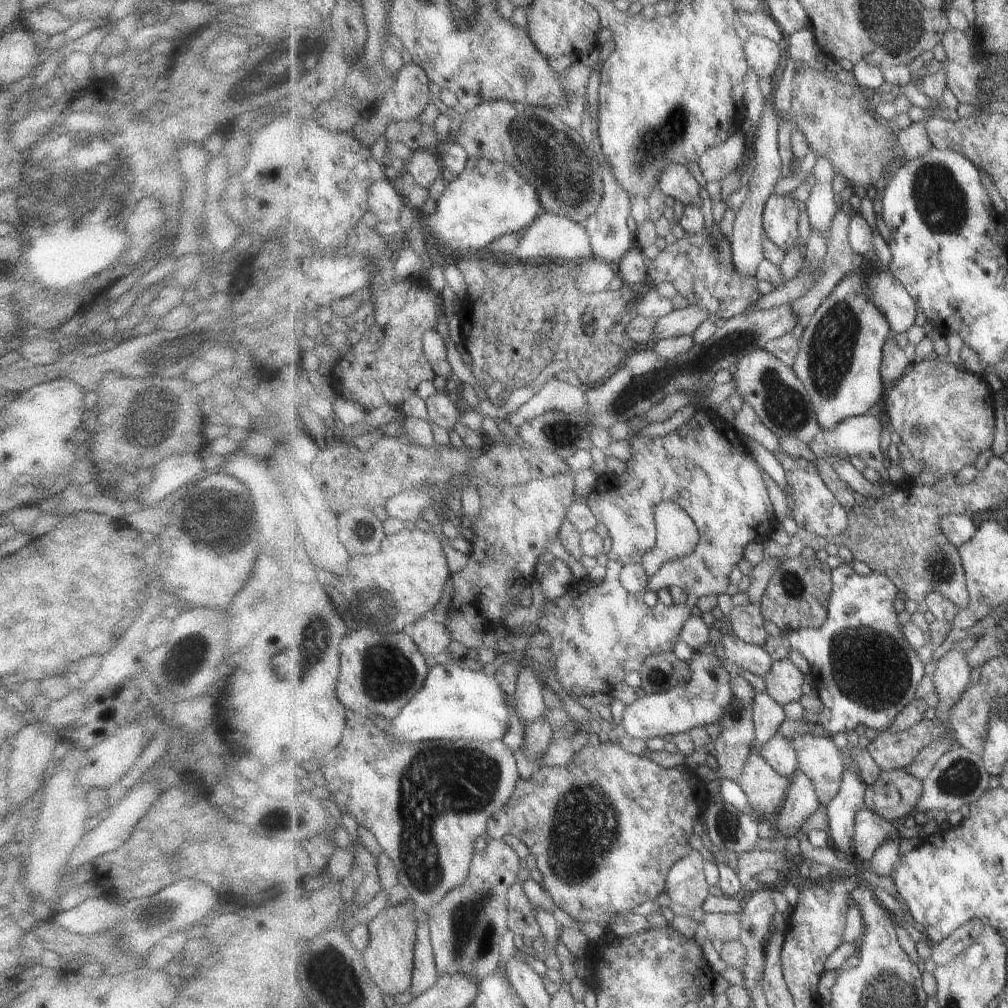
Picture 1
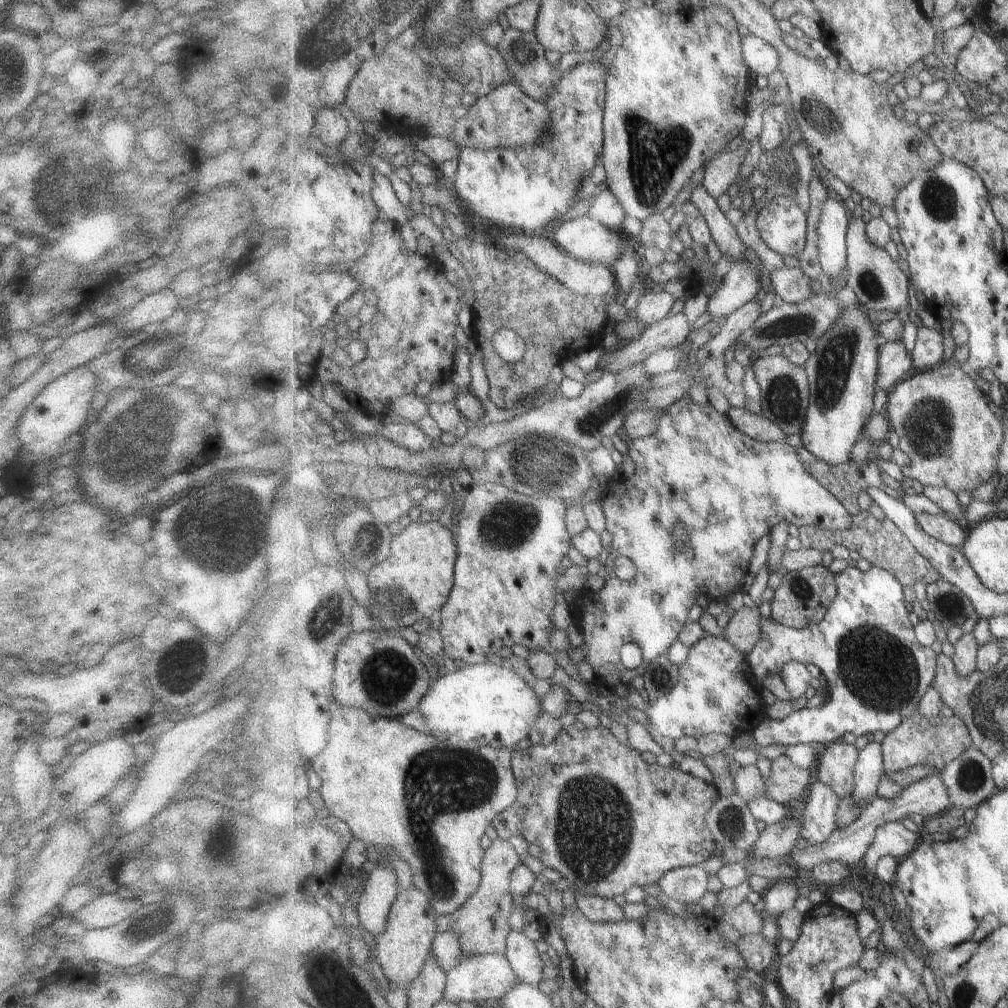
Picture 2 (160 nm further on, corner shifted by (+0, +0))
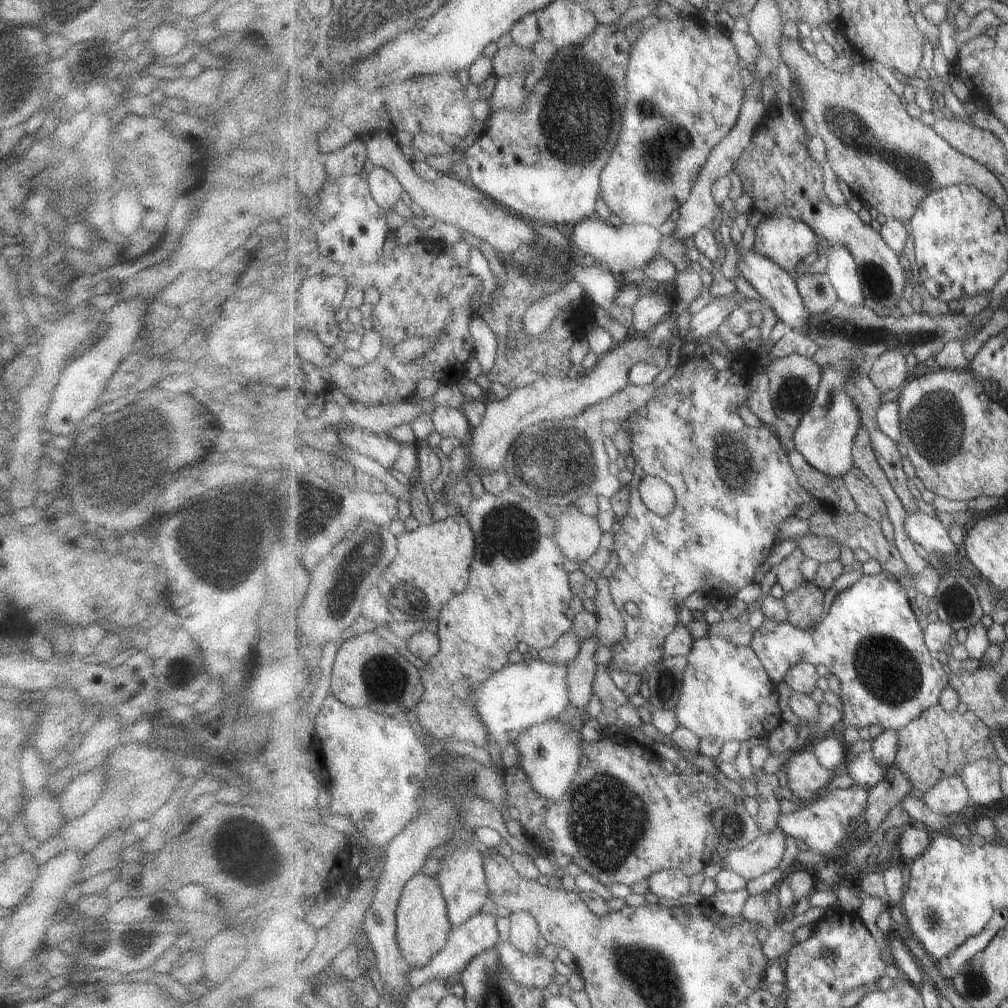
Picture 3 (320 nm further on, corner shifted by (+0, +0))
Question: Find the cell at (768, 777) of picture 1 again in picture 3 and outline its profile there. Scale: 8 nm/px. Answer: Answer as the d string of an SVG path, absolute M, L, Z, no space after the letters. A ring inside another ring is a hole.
M811 746L801 748L783 766L793 795L804 802L817 798L833 778L833 770L820 763Z

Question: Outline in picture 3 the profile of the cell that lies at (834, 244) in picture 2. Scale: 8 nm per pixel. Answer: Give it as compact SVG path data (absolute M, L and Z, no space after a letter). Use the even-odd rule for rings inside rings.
M831 241L827 258L826 273L840 300L852 307L863 305L867 298L851 251Z

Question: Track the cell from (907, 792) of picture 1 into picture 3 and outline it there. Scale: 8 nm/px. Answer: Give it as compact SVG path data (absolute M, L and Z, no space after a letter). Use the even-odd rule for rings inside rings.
M961 775L942 778L931 791L921 795L929 810L939 814L952 815L971 806L970 792Z

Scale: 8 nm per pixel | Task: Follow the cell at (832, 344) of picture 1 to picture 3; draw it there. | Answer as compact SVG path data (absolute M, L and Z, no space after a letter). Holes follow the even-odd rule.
M838 362L822 368L822 379L810 411L795 429L793 440L796 449L817 470L834 477L844 477L854 467L852 453L857 431L861 430L862 418L857 405L845 390L846 380L859 371L854 363Z

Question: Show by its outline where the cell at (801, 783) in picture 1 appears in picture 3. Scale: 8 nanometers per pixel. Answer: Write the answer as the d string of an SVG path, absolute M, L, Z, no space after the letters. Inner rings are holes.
M781 828L763 833L746 847L722 850L717 859L723 867L740 874L745 880L756 879L775 870L783 862L786 835Z

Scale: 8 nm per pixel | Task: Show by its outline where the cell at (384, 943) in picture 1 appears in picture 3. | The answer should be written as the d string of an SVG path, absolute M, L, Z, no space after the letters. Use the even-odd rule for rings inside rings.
M422 871L413 876L402 892L396 917L397 940L404 957L415 969L427 966L443 950L453 927L448 915L448 902L435 876L423 874Z

